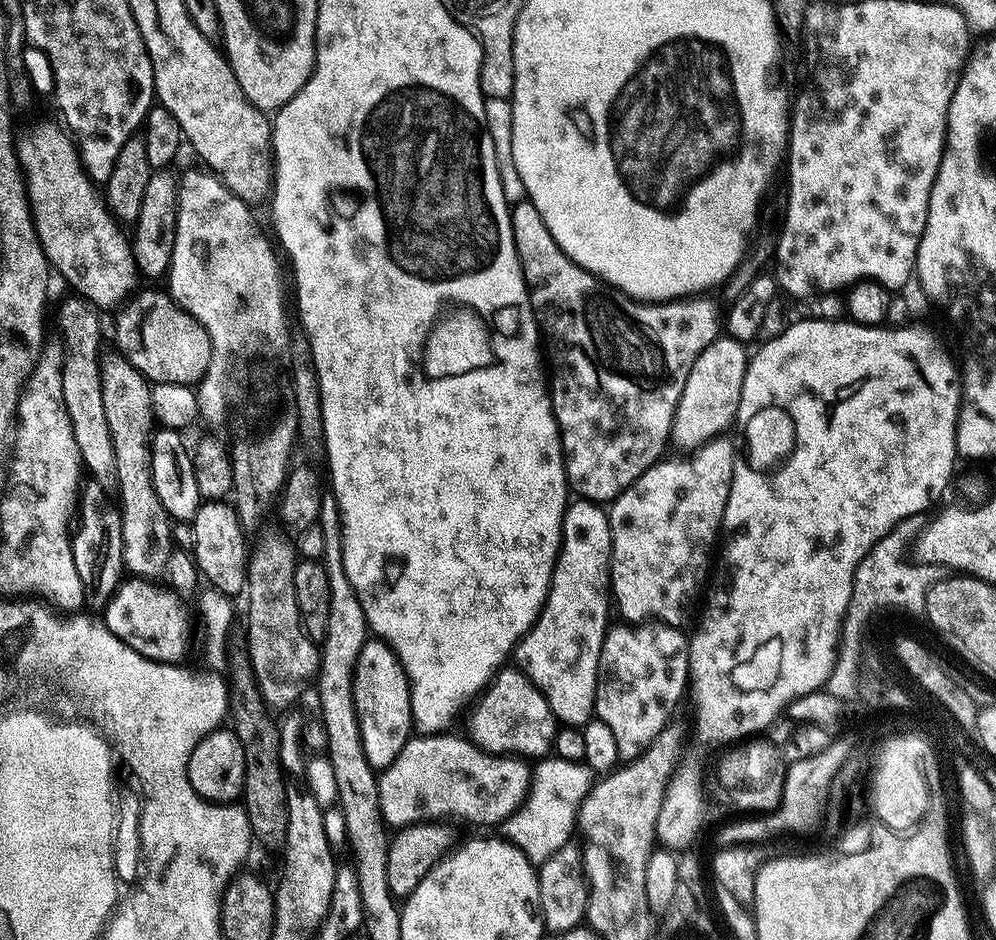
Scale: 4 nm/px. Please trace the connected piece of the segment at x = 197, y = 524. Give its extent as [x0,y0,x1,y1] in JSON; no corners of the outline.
[190,500,249,598]

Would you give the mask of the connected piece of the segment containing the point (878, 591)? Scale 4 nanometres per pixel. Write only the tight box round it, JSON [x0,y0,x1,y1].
[826,515,946,701]

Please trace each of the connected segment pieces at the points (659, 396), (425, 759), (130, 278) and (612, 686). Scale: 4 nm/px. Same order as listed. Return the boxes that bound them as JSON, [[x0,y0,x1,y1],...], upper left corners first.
[[510,198,722,506],[378,734,532,826],[16,120,138,309],[595,622,689,762]]

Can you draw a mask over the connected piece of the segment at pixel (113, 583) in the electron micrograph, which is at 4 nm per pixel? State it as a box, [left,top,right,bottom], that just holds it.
[72,479,126,614]

